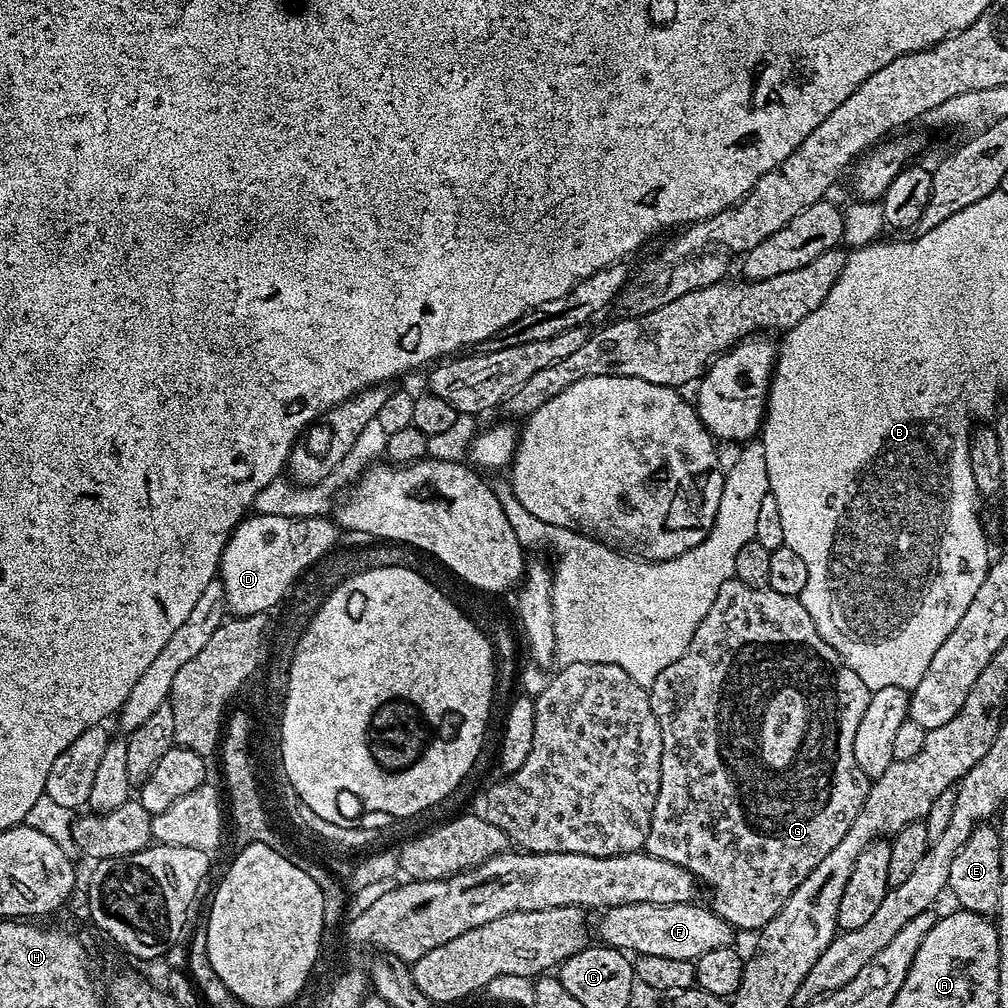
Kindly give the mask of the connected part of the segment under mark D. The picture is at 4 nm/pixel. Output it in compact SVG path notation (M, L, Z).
M327 515L296 519L245 516L220 555L218 579L224 588L227 611L236 616L254 616L268 614L275 604L283 605L300 576L337 547L336 532L337 525Z

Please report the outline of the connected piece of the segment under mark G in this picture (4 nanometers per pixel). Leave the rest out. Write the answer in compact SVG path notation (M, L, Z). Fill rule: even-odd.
M735 578L727 580L718 590L710 610L706 610L706 618L698 622L694 638L690 638L690 646L686 646L686 654L658 674L648 693L652 713L662 730L662 778L643 851L654 858L662 858L662 862L682 866L697 881L704 883L705 880L717 892L715 912L733 929L745 928L755 933L764 928L766 922L782 910L786 898L802 886L810 870L814 870L814 866L818 866L818 862L826 858L842 838L846 838L846 830L850 830L854 818L858 818L858 810L862 810L868 788L865 777L861 776L854 762L854 734L858 722L862 722L862 714L866 714L869 695L870 689L862 682L860 673L844 664L844 659L824 641L822 634L818 634L814 618L806 614L806 606L802 606L799 598L778 594L770 587L751 588ZM739 840L744 843L744 852L748 856L728 856L728 847Z

